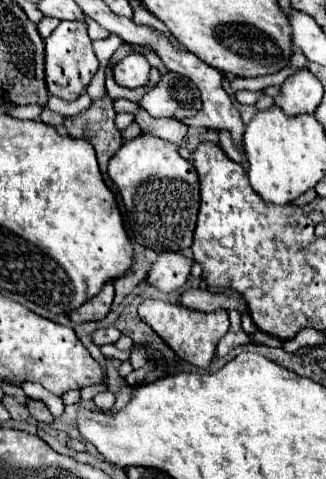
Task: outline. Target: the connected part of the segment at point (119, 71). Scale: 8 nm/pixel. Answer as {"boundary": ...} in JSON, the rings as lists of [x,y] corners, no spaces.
{"boundary":[[[128,54],[114,66],[114,80],[124,88],[142,88],[148,84],[150,64],[142,54]]]}

